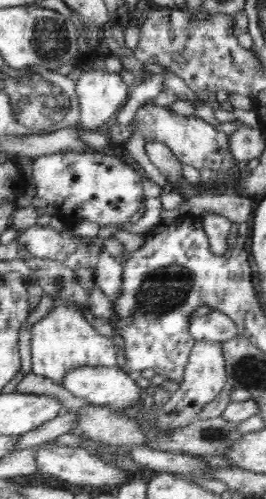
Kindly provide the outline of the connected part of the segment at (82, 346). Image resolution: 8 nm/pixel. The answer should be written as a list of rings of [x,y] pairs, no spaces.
[[[56,300],[55,307],[45,318],[35,322],[32,330],[32,373],[53,380],[60,384],[67,378],[69,370],[81,366],[115,367],[117,365],[117,350],[112,339],[101,336],[87,322],[77,306],[65,300]]]

